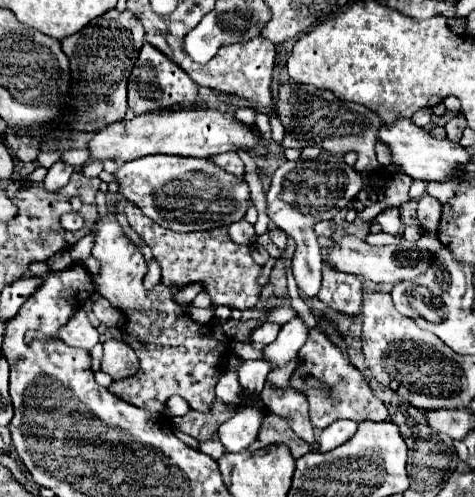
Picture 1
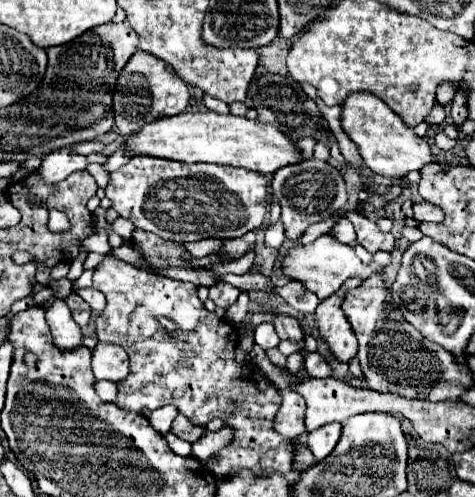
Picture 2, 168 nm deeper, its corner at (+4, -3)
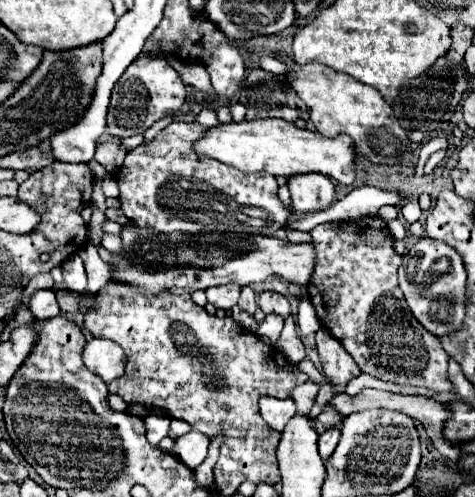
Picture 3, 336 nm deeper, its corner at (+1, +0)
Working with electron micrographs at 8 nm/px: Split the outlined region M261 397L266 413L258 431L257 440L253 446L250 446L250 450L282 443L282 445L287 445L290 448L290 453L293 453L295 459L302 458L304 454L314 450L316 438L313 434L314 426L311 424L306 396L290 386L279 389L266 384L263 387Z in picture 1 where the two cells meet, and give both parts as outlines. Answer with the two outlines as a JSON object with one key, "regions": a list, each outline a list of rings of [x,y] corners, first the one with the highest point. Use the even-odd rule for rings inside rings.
{"regions":[[[[266,384],[261,397],[265,410],[285,418],[299,438],[315,446],[314,426],[311,424],[306,396],[290,386],[279,389]]],[[[266,410],[263,423],[259,428],[257,440],[250,446],[250,450],[257,450],[270,445],[282,443],[290,448],[295,459],[302,458],[304,454],[314,450],[314,446],[299,438],[293,430],[291,430],[288,421],[282,416],[270,413]]]]}

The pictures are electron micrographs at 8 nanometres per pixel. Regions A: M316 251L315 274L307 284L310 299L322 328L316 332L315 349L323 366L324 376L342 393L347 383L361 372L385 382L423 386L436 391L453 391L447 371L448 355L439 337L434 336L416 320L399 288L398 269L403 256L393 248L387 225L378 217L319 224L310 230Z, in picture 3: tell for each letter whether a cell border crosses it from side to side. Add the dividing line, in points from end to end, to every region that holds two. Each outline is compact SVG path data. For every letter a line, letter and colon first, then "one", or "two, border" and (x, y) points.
A: two, border (322, 327), (325, 327), (343, 346), (361, 371)

